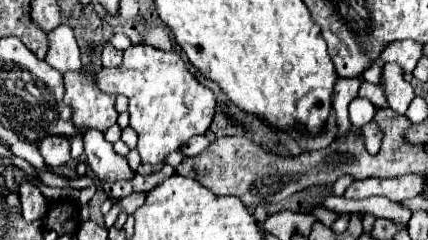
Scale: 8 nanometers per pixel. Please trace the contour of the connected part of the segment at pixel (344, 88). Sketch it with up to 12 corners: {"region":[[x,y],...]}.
{"region":[[360,78],[334,84],[332,108],[340,138],[348,132],[348,104],[358,96]]}

